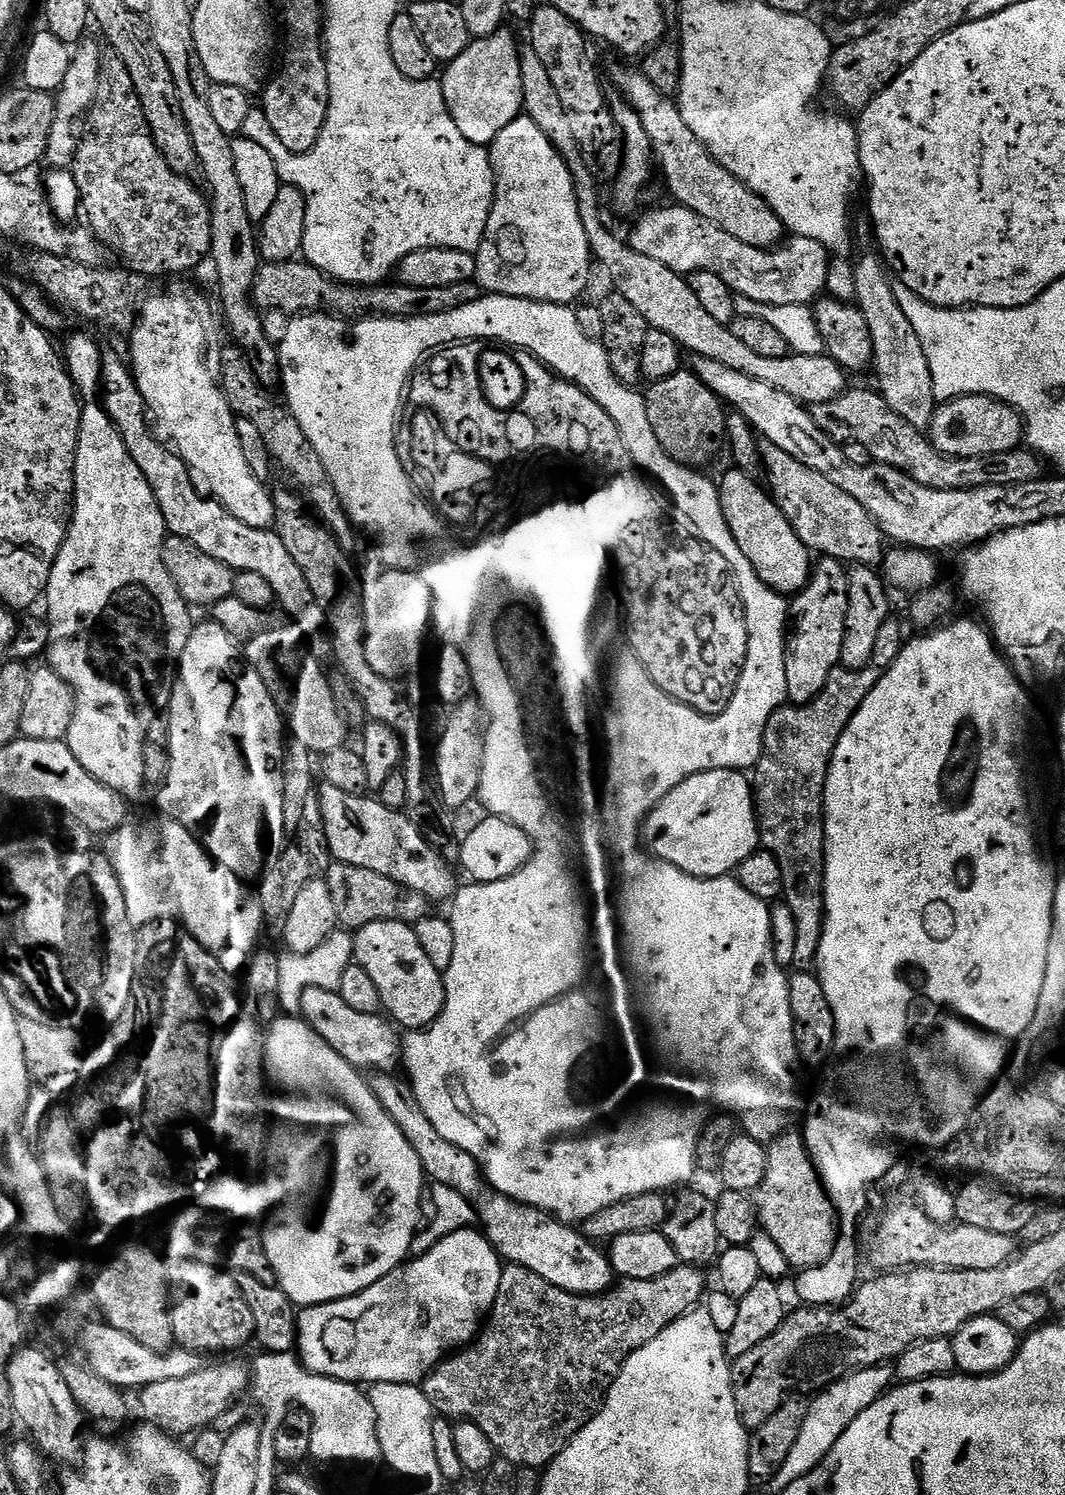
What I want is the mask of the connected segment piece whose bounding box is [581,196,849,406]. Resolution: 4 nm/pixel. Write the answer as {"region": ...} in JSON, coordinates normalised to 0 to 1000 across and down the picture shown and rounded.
{"region":[[[556,131],[550,134],[546,146],[559,176],[562,179],[564,177],[571,181],[571,185],[578,192],[576,193],[588,199],[591,206],[599,207],[601,214],[606,217],[629,223],[629,226],[636,227],[643,236],[678,242],[678,245],[685,245],[685,247],[693,247],[693,250],[700,250],[703,253],[710,253],[712,256],[719,256],[719,258],[727,258],[727,261],[734,264],[742,264],[742,266],[750,268],[756,272],[779,269],[797,259],[797,252],[793,247],[776,237],[741,237],[734,239],[715,239],[715,237],[708,237],[704,231],[699,231],[694,226],[689,226],[685,217],[670,215],[670,213],[667,213],[667,210],[659,207],[659,203],[655,202],[655,199],[652,199],[652,195],[648,194],[645,187],[639,183],[622,178],[622,175],[614,175],[614,173],[607,173],[607,170],[599,170],[599,167],[595,167],[587,161],[585,163],[563,148],[562,132]]]}

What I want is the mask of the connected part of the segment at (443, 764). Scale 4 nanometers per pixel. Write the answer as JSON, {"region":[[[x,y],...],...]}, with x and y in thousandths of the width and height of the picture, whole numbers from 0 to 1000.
{"region":[[[446,467],[423,472],[422,476],[424,477],[416,482],[415,494],[408,498],[408,527],[413,529],[413,535],[419,540],[436,540],[448,534],[451,528],[456,480],[451,469]]]}

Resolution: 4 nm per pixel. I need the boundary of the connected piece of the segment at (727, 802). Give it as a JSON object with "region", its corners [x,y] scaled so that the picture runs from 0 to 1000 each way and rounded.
{"region":[[[675,514],[646,519],[637,526],[633,526],[629,531],[622,533],[614,542],[605,546],[603,562],[615,575],[632,578],[634,581],[649,586],[673,589],[675,586],[690,584],[692,579],[715,567],[703,520],[690,514]]]}

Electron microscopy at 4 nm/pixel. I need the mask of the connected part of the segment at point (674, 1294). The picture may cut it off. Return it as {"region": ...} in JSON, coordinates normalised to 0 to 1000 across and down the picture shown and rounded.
{"region":[[[477,845],[470,850],[468,866],[466,870],[462,872],[462,877],[458,878],[456,885],[452,888],[447,896],[435,903],[414,910],[398,921],[396,928],[407,945],[422,951],[438,951],[449,954],[449,957],[453,957],[453,959],[456,959],[456,962],[460,962],[467,972],[472,976],[478,977],[483,981],[488,981],[489,979],[492,982],[504,982],[504,983],[514,982],[521,974],[528,973],[528,970],[540,962],[543,957],[546,957],[556,951],[563,940],[567,938],[571,930],[575,929],[575,925],[582,921],[582,917],[588,908],[598,904],[603,900],[607,900],[607,898],[618,895],[618,892],[622,892],[622,890],[625,890],[625,887],[629,887],[638,880],[649,878],[662,869],[661,854],[657,851],[660,850],[654,847],[637,847],[618,855],[610,855],[609,856],[583,856],[577,860],[562,867],[540,867],[530,863],[524,863],[522,860],[516,860],[515,858],[505,855],[505,852],[501,852],[490,847]]]}

